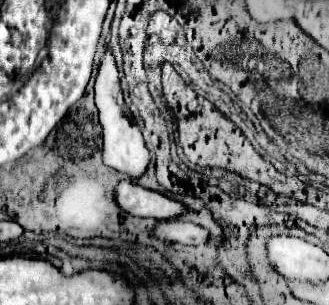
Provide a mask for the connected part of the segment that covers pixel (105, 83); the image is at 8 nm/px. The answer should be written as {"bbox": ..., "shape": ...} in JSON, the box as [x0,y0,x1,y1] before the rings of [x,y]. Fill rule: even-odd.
{"bbox":[94,53,150,179],"shape":[[[106,53],[106,57],[102,59],[94,89],[96,89],[96,107],[100,111],[100,123],[104,129],[104,163],[116,171],[126,173],[132,179],[138,179],[148,167],[150,153],[144,145],[144,139],[136,121],[132,119],[130,111],[124,105],[122,89],[120,89],[120,75],[118,75],[114,57],[110,53]]]}

